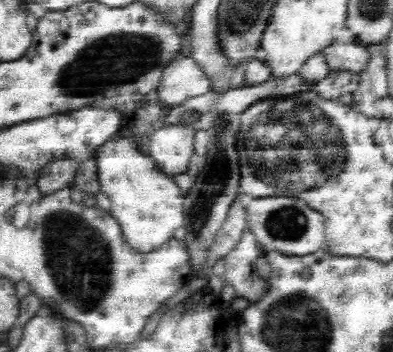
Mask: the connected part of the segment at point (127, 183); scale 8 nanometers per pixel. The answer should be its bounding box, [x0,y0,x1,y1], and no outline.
[94,137,185,254]

